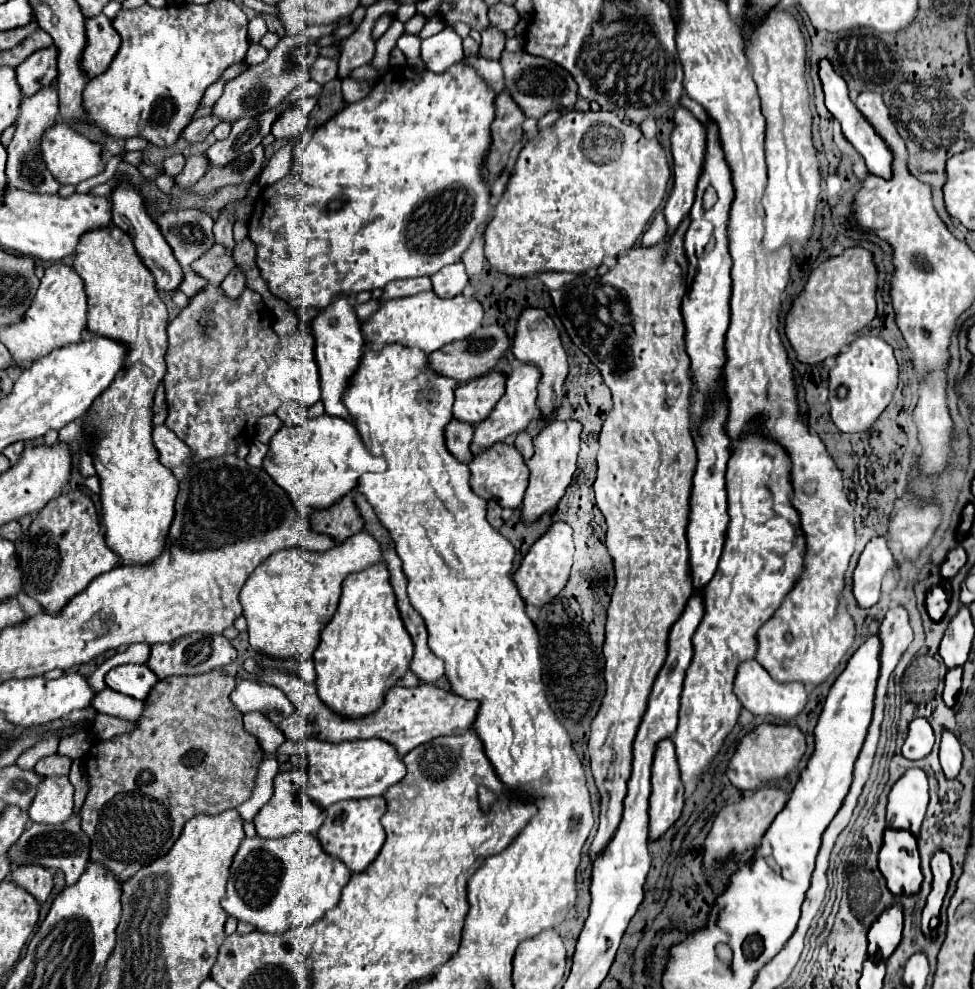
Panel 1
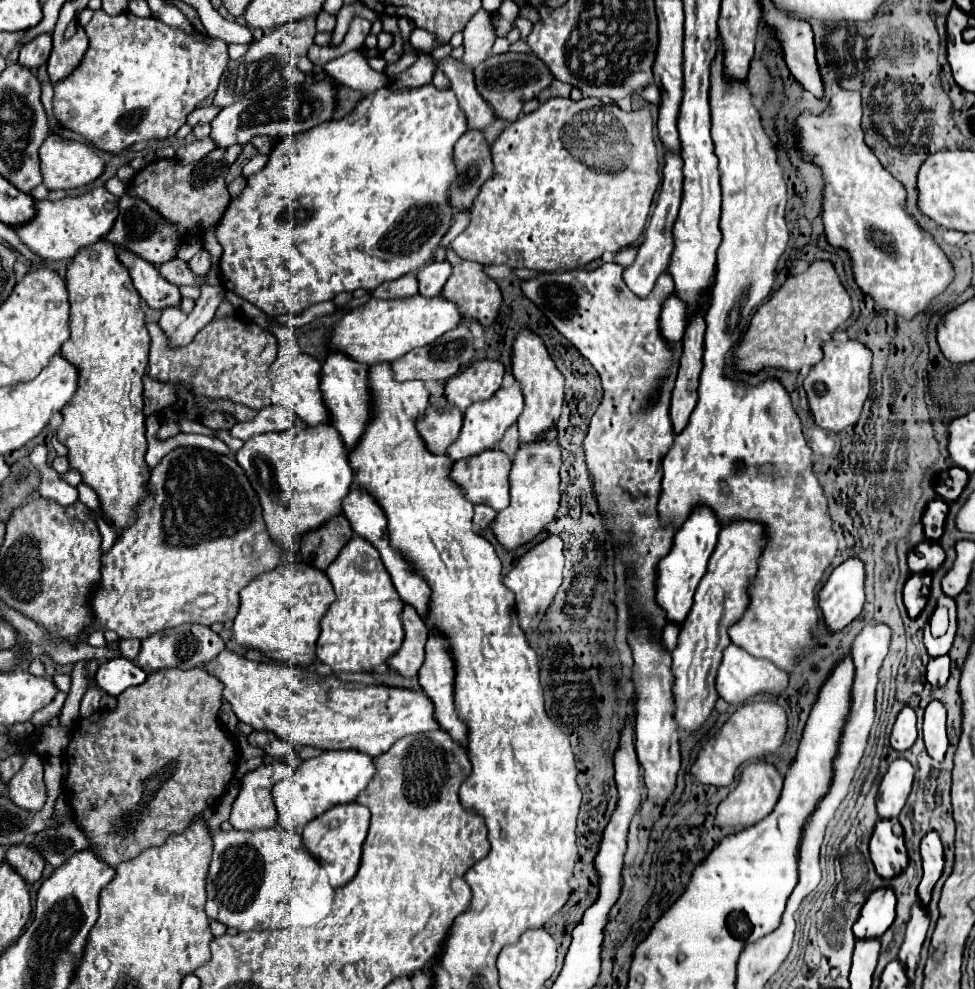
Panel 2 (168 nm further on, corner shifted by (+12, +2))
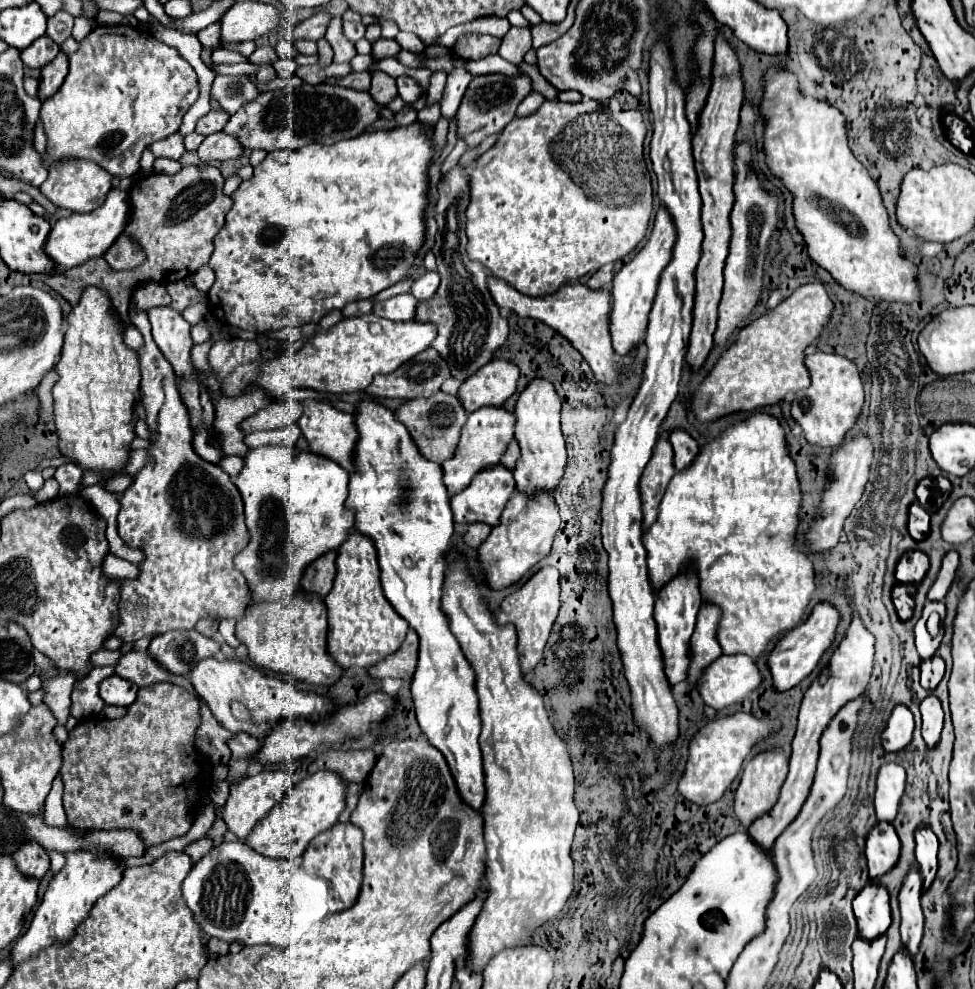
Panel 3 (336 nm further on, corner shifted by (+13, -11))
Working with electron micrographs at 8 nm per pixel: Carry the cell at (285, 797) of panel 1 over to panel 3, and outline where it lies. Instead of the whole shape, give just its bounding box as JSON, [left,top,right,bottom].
[224,771,290,841]

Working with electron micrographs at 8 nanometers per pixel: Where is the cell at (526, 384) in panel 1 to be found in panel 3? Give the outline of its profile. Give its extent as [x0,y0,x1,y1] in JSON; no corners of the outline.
[442,407,516,497]

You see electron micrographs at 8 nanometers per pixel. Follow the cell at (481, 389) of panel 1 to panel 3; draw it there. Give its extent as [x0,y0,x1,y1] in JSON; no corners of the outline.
[456,359,520,413]

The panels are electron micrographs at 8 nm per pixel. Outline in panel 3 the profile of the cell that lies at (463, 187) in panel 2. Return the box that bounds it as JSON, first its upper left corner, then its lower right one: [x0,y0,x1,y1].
[416,165,508,381]

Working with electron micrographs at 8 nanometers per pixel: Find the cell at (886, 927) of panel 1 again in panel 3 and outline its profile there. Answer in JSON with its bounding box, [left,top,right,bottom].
[854,883,892,941]

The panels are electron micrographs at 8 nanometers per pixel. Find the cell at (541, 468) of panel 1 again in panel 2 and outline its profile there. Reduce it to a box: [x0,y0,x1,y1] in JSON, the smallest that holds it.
[491,440,561,550]

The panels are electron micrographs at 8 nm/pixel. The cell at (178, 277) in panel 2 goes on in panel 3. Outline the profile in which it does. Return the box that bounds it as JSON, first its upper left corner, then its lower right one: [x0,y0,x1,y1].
[134,281,172,311]

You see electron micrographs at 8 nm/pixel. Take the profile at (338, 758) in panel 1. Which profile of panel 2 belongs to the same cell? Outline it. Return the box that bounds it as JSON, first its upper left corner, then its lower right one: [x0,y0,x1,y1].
[273,750,375,828]

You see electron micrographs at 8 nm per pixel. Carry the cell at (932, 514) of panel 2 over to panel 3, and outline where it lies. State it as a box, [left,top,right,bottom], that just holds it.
[908,503,930,541]

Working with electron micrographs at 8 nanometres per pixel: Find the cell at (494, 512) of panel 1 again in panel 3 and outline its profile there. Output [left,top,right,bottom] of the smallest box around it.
[464,523,490,549]

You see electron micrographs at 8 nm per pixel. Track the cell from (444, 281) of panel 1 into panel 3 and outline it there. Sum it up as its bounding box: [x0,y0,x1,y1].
[410,271,440,301]

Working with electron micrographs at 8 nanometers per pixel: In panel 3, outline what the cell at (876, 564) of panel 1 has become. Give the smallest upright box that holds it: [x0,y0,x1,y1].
[768,601,842,691]

